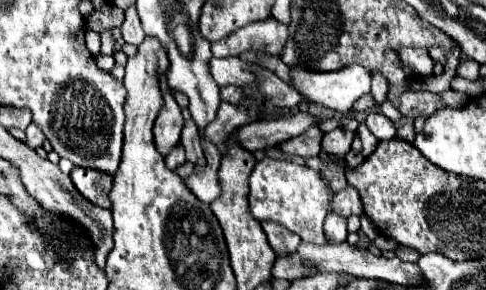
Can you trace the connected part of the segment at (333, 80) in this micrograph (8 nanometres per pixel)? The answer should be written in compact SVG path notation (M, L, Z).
M359 64L325 74L291 68L291 82L307 100L341 114L347 114L353 102L371 90L371 74Z

